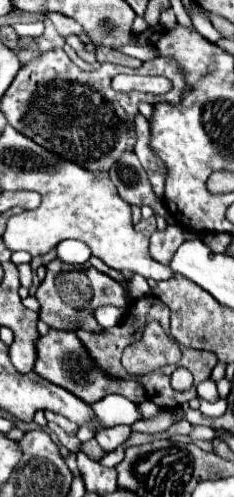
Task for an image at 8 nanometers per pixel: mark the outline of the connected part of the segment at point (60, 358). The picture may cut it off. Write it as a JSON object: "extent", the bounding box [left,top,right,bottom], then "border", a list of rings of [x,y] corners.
{"extent":[33,329,145,405],"border":[[[49,329],[47,335],[37,339],[37,361],[33,371],[37,375],[41,375],[43,379],[67,389],[69,393],[73,393],[75,397],[79,397],[81,401],[85,401],[87,405],[93,405],[95,401],[103,399],[107,393],[119,393],[129,397],[131,401],[145,401],[145,389],[133,381],[133,379],[117,379],[117,377],[109,377],[103,369],[99,369],[99,365],[95,365],[95,361],[91,359],[89,351],[85,349],[85,345],[79,341],[79,337],[75,335],[75,331],[59,331],[59,329]]]}

